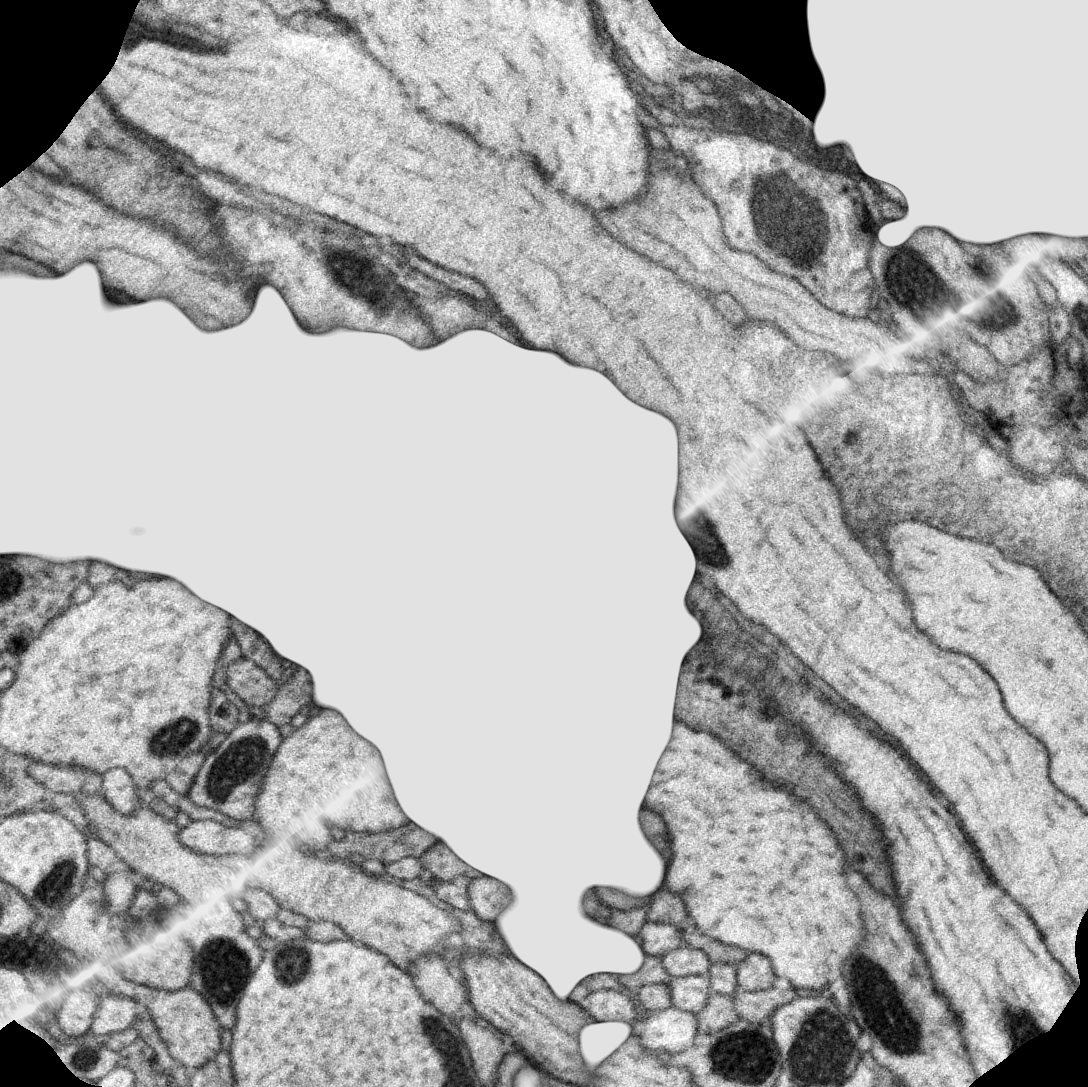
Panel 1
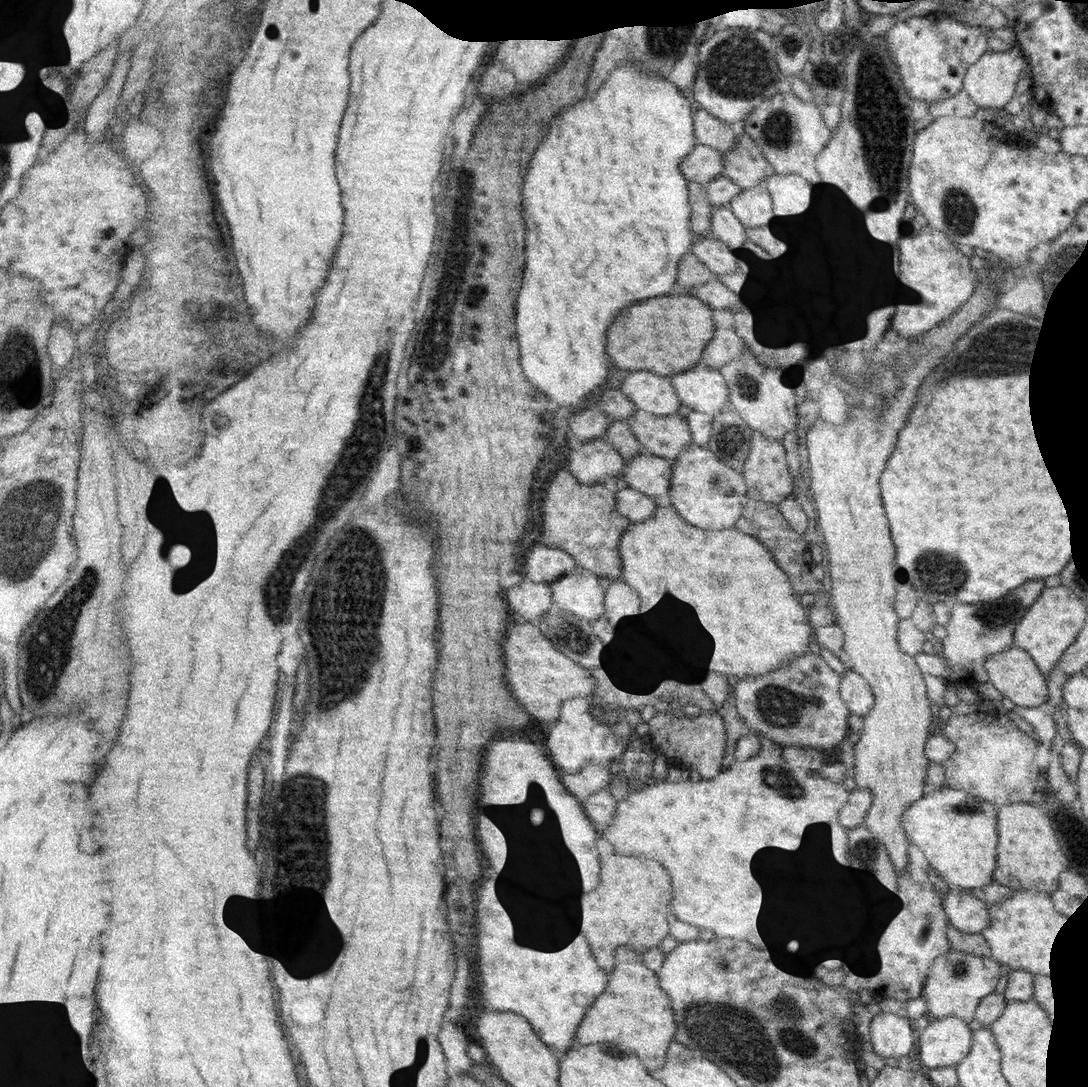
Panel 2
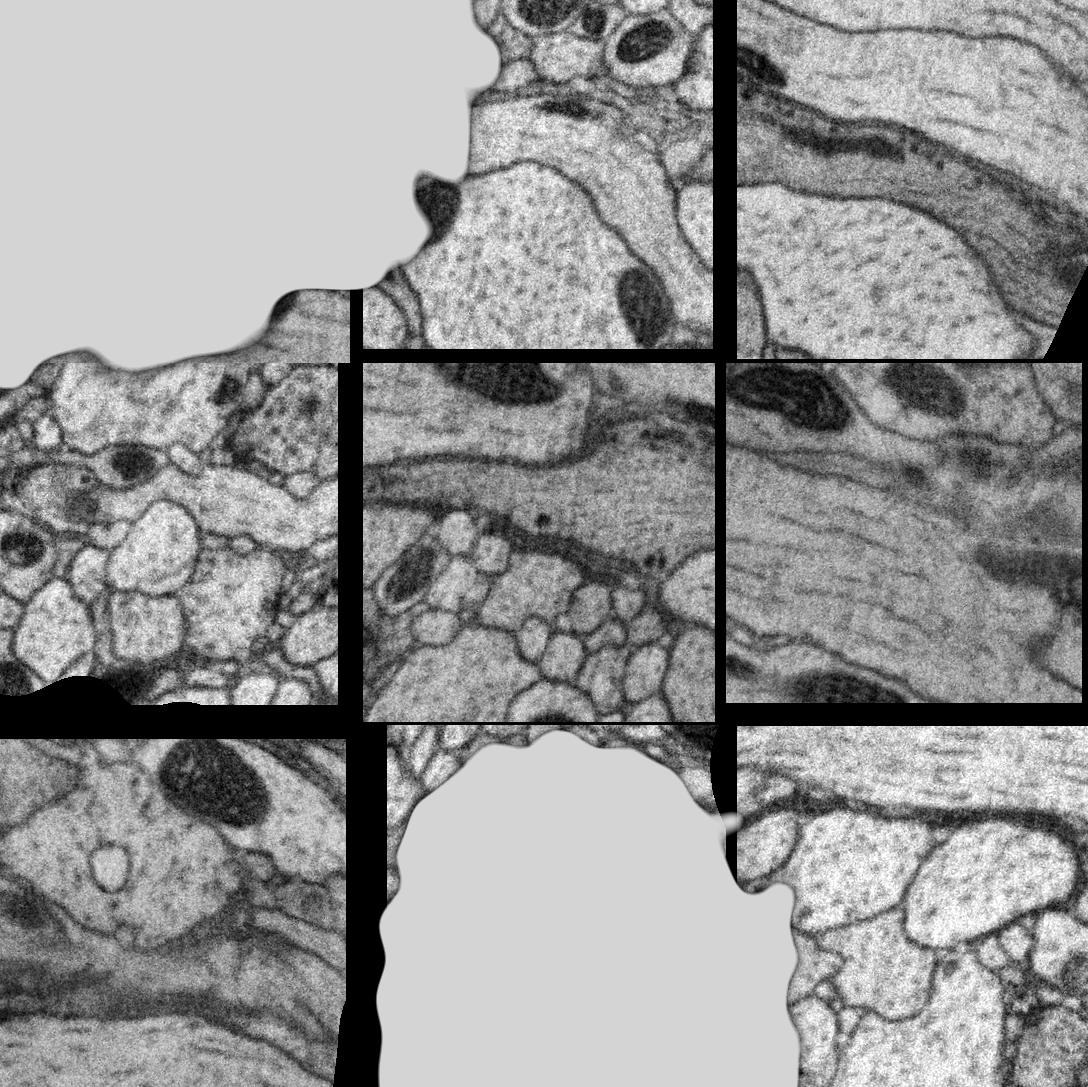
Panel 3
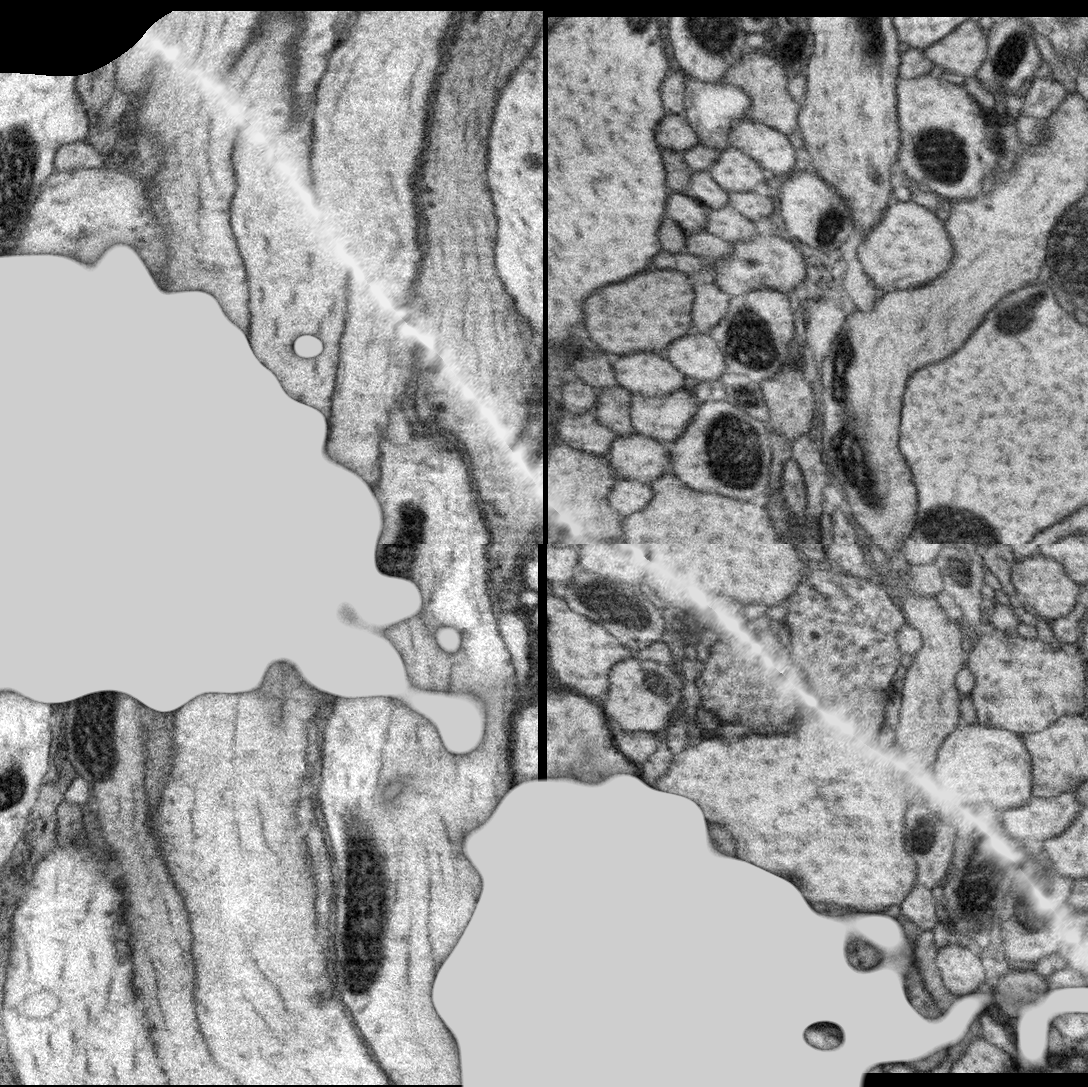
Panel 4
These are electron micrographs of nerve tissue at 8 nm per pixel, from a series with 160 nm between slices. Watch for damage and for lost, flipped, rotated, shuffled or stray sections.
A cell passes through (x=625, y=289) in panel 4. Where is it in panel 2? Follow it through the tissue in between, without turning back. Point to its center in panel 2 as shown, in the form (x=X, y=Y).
(x=669, y=336)

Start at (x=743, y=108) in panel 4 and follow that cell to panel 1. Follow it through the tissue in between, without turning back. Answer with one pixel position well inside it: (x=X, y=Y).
(x=718, y=1015)

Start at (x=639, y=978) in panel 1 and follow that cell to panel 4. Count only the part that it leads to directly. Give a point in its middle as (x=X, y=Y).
(x=728, y=223)

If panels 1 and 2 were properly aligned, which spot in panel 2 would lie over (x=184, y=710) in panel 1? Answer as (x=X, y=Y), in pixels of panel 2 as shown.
(x=760, y=786)

